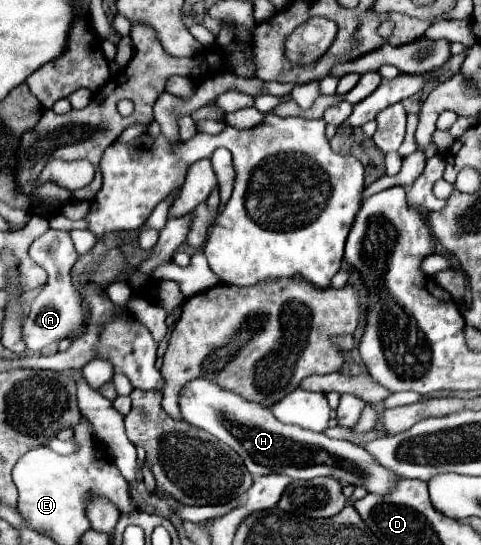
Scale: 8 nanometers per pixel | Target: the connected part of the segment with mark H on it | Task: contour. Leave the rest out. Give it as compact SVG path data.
M206 379L186 383L178 405L184 421L208 431L232 447L244 459L244 465L254 477L280 473L292 479L314 479L328 475L348 485L364 485L370 493L380 495L388 493L398 481L394 473L378 465L362 447L350 441L330 439L324 433L298 429L298 425L286 425L278 421L268 407L254 405L254 401L246 401L238 393L230 393Z

